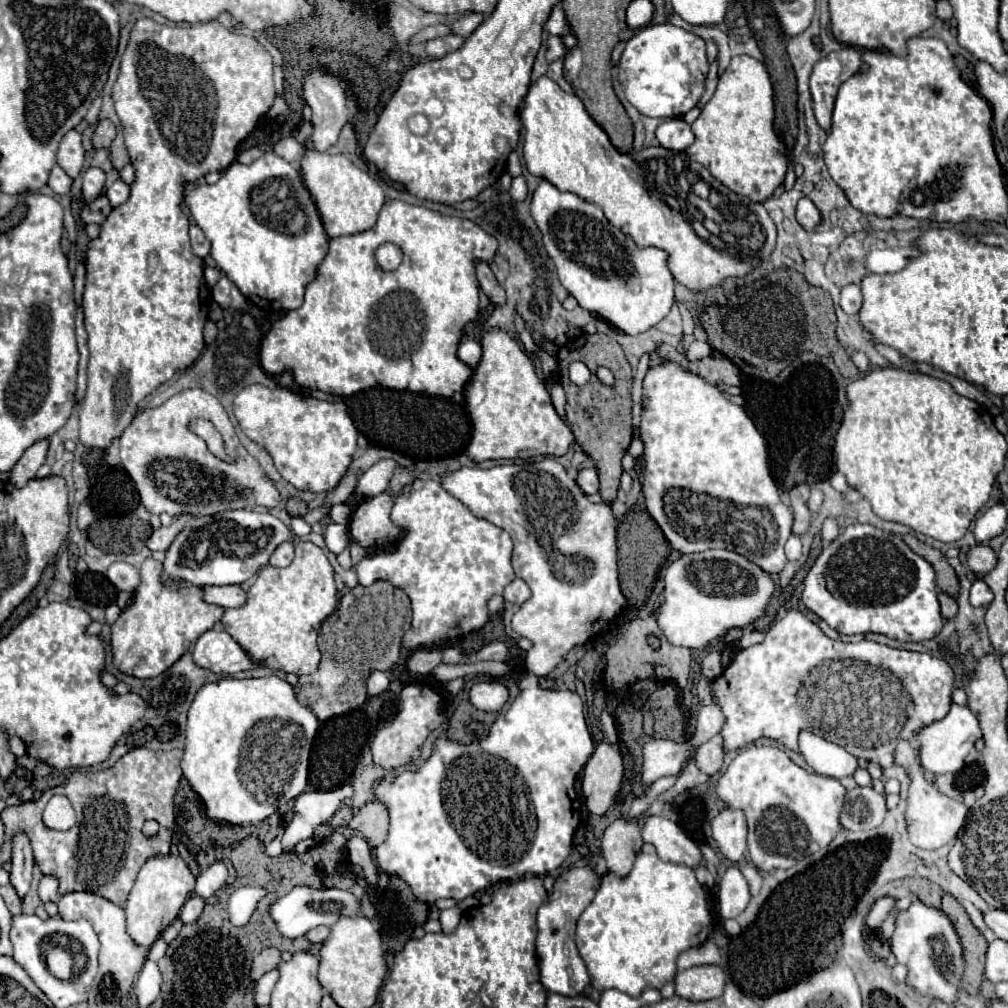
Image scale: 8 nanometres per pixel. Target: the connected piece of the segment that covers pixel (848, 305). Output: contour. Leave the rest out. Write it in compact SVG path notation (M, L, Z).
M848 284L842 288L840 306L846 314L856 314L862 308L862 290L858 284Z

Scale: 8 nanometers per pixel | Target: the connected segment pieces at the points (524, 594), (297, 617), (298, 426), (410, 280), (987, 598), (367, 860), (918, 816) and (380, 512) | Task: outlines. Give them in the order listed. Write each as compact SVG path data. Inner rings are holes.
M514 578L506 588L504 588L504 598L514 604L524 604L530 598L530 588L522 578Z
M294 542L294 560L286 568L274 568L264 566L256 582L246 592L246 604L240 608L226 608L222 614L222 626L224 630L238 642L252 658L262 658L264 666L278 670L278 672L294 672L300 674L312 674L318 668L320 652L316 646L318 630L322 622L336 610L338 596L336 596L336 584L334 584L334 570L328 562L322 548L314 546L312 542Z
M252 384L234 398L234 416L242 432L268 450L278 472L298 490L334 490L356 452L358 430L342 402L330 404L288 388L270 390L262 384Z
M392 200L380 210L374 228L330 240L328 254L318 268L318 276L306 286L304 304L276 320L262 340L260 364L268 374L290 370L296 384L328 394L352 396L372 386L392 390L424 392L450 398L470 380L472 370L458 358L456 348L462 330L478 316L478 282L474 262L492 262L498 248L496 238L466 218L442 216L440 212ZM392 242L402 248L402 264L386 272L376 264L374 252L380 244Z
M974 580L970 588L970 604L972 606L988 606L992 602L994 594L990 592L988 584L984 580Z
M352 836L346 840L346 856L352 864L358 864L364 868L366 872L366 880L368 884L374 888L378 884L378 876L376 876L376 866L370 854L370 846L362 836Z
M898 740L896 750L894 750L894 764L902 766L910 778L910 788L908 788L908 800L906 800L906 824L908 824L908 836L910 842L922 850L936 850L952 842L958 834L958 830L964 826L968 808L966 804L952 800L938 792L934 784L928 780L922 780L922 772L918 770L918 760L916 760L916 750L908 740Z
M386 492L368 498L364 504L358 504L350 518L350 536L354 542L370 548L370 546L382 546L390 548L402 534L398 526L390 520L390 508L394 504L394 498Z

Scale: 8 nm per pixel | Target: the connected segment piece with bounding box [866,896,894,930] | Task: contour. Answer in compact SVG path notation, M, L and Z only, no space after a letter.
M884 896L884 898L876 900L876 904L874 904L872 910L870 910L870 916L866 916L866 924L868 924L870 928L878 930L880 924L882 924L882 920L886 918L886 914L888 914L888 910L890 910L892 906L894 906L894 898L890 898L890 896Z

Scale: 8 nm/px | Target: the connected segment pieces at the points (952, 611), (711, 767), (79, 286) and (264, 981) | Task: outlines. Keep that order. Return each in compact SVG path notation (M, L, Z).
M938 590L938 602L940 602L940 612L942 612L942 618L954 618L958 614L958 604L956 604L956 598L948 596L946 592L940 592Z
M712 736L706 744L702 744L696 752L696 764L702 772L706 774L716 774L722 766L722 760L724 760L724 748L722 748L722 736Z
M78 262L76 270L74 270L74 300L80 306L82 302L82 290L84 290L86 283L86 267L82 262Z
M270 970L268 974L264 974L258 984L256 984L256 996L254 996L254 1002L258 1006L268 1006L270 1004L270 996L272 996L272 988L278 980L278 970Z

